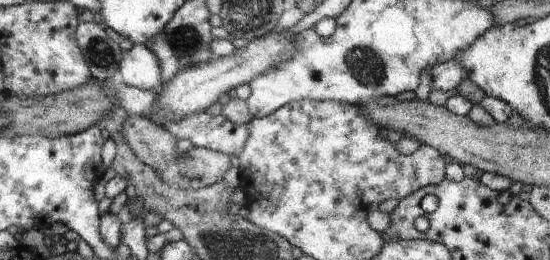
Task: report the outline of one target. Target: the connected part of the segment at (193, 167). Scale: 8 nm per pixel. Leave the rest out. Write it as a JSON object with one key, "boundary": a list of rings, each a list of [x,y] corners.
{"boundary":[[[130,115],[124,124],[122,135],[137,158],[155,169],[166,183],[175,188],[197,190],[218,183],[232,166],[228,154],[205,147],[192,147],[188,151],[181,152],[178,149],[179,140],[161,124],[143,115]]]}

